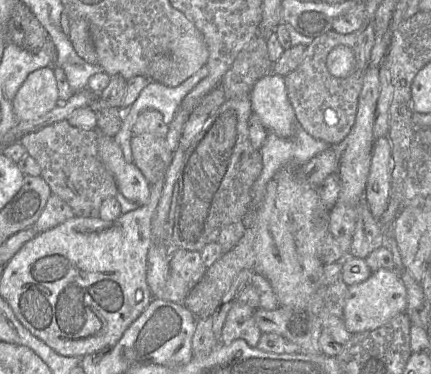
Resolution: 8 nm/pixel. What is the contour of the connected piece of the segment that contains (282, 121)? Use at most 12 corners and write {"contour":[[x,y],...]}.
{"contour":[[284,76],[261,78],[251,109],[268,132],[290,138],[297,127]]}

